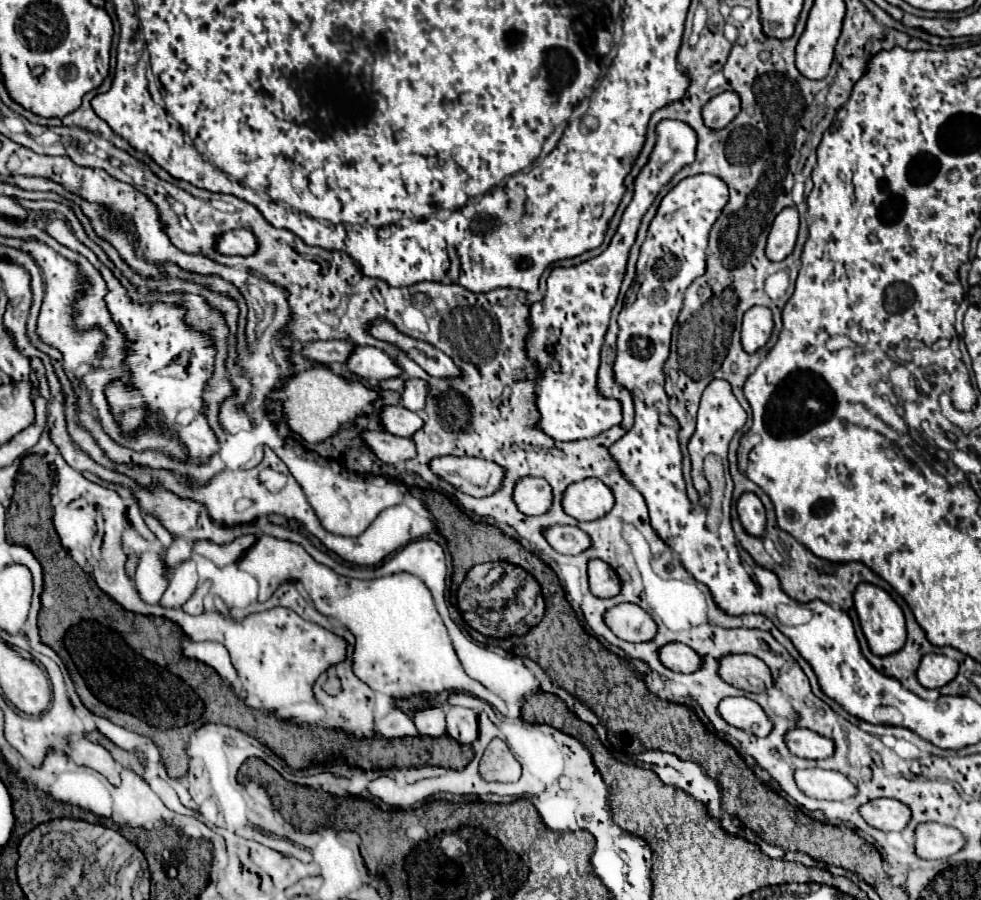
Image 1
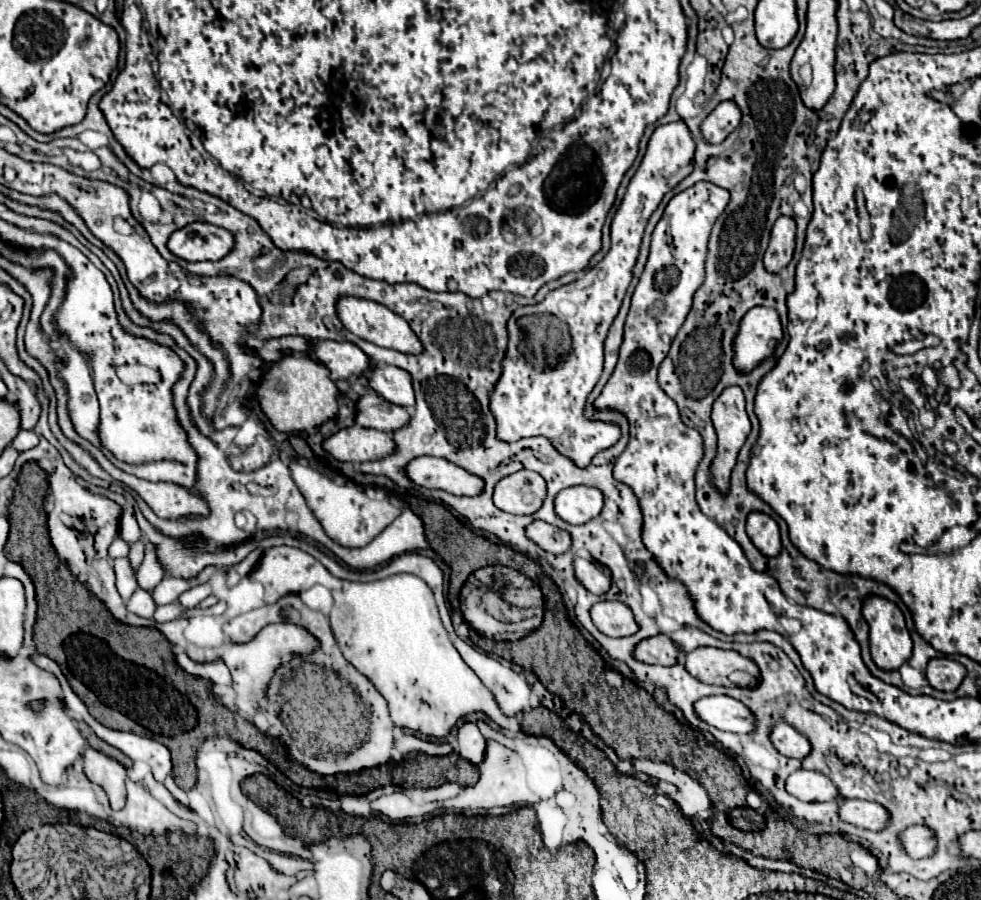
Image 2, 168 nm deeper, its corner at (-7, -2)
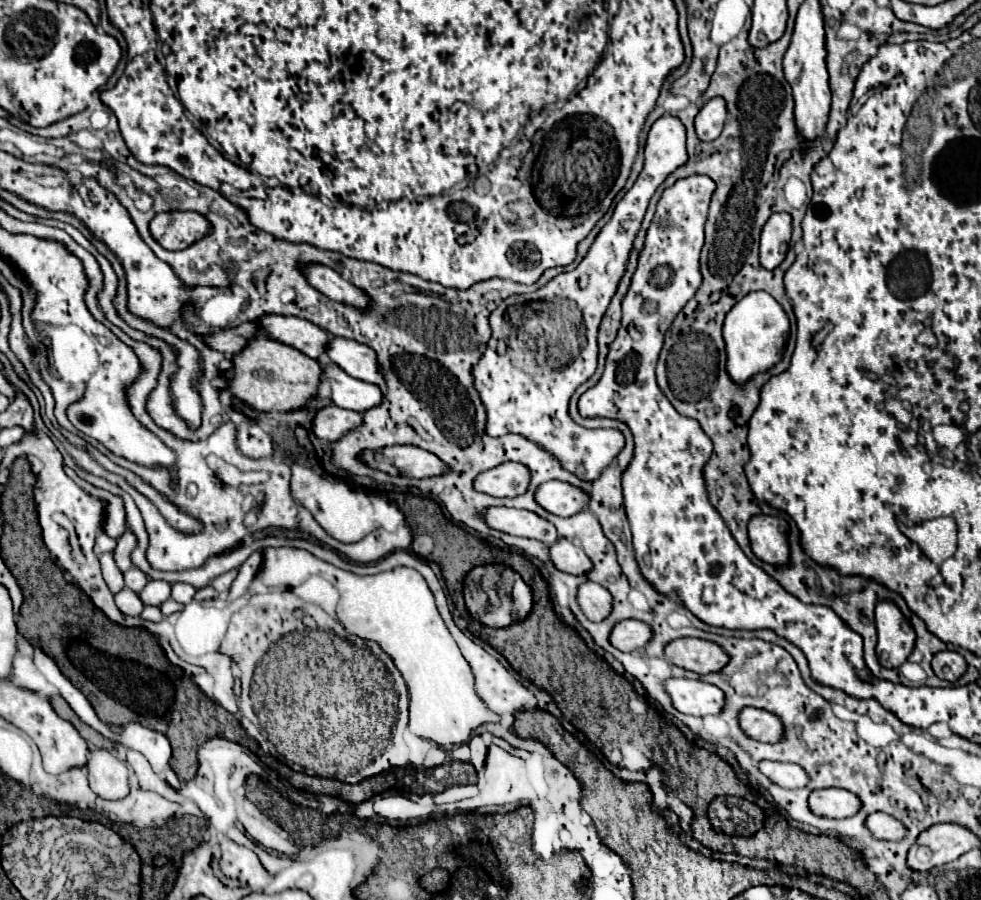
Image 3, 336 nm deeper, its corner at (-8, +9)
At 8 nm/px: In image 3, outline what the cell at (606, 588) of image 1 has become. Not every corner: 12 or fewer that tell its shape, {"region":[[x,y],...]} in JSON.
{"region":[[563,537],[549,547],[553,565],[563,573],[583,575],[591,561]]}

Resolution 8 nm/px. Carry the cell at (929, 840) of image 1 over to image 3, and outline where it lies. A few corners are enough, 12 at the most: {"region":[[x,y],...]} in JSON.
{"region":[[871,813],[865,827],[875,839],[901,839],[903,823]]}

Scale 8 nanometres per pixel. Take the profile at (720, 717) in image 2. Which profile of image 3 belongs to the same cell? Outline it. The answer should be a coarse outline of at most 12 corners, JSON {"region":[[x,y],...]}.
{"region":[[695,679],[663,681],[673,707],[717,715],[723,691]]}

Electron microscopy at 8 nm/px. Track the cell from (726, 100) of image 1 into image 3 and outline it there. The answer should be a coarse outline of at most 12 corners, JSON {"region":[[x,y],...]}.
{"region":[[723,99],[707,101],[695,117],[701,141],[721,135],[727,109]]}

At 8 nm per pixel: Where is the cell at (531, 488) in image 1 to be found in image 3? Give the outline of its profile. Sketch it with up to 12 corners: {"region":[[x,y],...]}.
{"region":[[503,463],[473,479],[473,489],[493,497],[527,491],[529,471]]}

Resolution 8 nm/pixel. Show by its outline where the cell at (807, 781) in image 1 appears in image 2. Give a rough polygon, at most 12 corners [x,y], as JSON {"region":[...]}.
{"region":[[804,768],[786,790],[804,802],[844,802],[826,774]]}

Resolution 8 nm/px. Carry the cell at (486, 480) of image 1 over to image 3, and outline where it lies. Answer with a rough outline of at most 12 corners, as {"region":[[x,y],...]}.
{"region":[[415,445],[361,451],[357,459],[387,475],[425,479],[447,471]]}

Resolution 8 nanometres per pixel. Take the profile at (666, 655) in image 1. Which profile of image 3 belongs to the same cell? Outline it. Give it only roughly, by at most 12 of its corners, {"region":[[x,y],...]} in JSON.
{"region":[[635,619],[619,621],[611,645],[625,653],[651,639],[651,627]]}

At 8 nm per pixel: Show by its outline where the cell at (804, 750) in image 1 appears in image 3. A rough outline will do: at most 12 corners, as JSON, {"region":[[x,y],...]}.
{"region":[[755,707],[739,711],[739,727],[755,741],[775,743],[783,727]]}

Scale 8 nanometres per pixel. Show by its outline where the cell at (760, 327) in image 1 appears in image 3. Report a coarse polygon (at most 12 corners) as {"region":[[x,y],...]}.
{"region":[[765,291],[727,313],[727,373],[743,385],[783,357],[789,317]]}

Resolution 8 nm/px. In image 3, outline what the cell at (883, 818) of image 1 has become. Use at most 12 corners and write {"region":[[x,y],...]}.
{"region":[[815,789],[807,803],[817,817],[843,819],[859,799],[843,789]]}

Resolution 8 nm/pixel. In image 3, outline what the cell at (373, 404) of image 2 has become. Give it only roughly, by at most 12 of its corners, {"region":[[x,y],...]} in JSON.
{"region":[[333,363],[323,367],[337,407],[367,411],[379,405],[377,385],[355,379]]}

